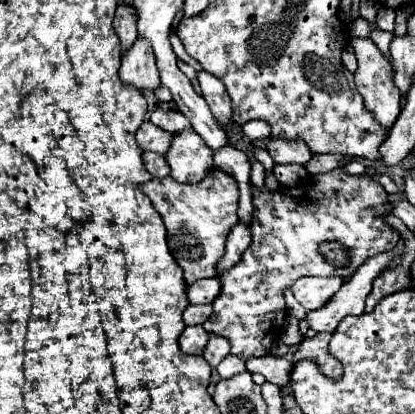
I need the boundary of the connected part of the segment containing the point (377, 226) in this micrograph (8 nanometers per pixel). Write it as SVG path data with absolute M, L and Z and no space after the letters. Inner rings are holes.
M337 167L329 173L301 179L295 185L279 185L277 191L271 191L267 187L257 189L251 185L251 193L253 193L253 243L243 253L241 261L235 267L227 269L219 277L221 293L213 301L215 313L211 319L207 319L203 323L203 329L207 333L221 335L221 337L229 339L231 355L235 355L243 361L253 359L253 357L265 357L271 353L271 347L279 341L279 337L283 333L285 319L287 319L287 305L285 305L283 291L287 287L291 287L301 275L303 277L305 275L319 275L319 277L339 275L345 279L345 277L353 275L367 259L371 259L379 253L391 251L399 243L399 233L383 219L385 215L391 213L389 195L369 175L361 175L361 177L345 175L345 171L341 171L341 167ZM325 241L335 241L335 243L347 247L347 253L349 253L347 265L339 267L335 263L329 263L321 255L319 245Z

